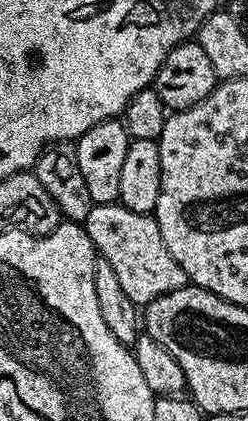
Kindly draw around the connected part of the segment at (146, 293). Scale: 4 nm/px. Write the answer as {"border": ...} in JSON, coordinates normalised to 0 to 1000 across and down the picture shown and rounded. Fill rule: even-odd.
{"border":[[[387,485],[339,527],[355,565],[379,577],[383,601],[452,632],[500,698],[560,727],[609,722],[645,698],[754,682],[758,667],[726,622],[677,603],[645,537],[597,504],[516,499],[488,485]]]}

